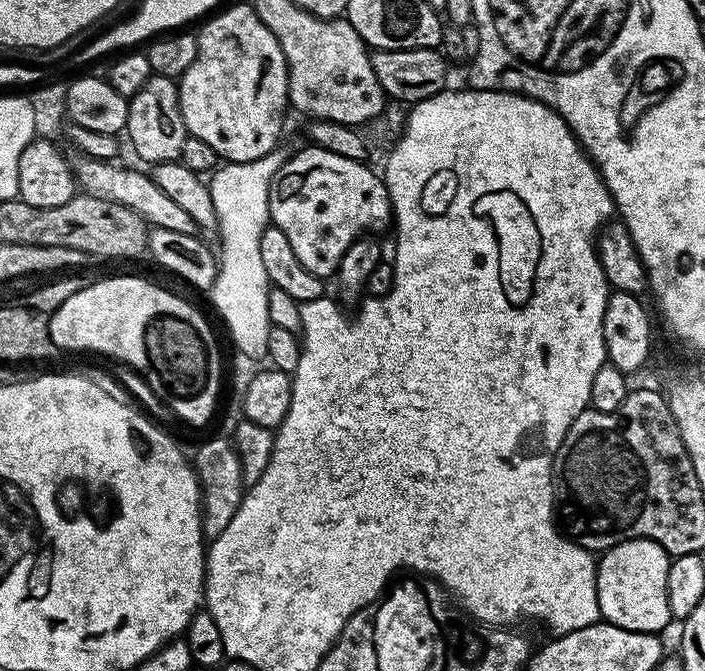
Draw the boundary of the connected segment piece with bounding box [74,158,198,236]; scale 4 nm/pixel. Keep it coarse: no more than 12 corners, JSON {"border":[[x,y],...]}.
{"border":[[75,161],[87,195],[134,210],[152,228],[197,235],[198,225],[147,171]]}

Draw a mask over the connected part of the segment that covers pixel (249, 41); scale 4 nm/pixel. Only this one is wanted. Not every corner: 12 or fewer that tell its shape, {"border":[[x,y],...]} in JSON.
{"border":[[255,7],[217,11],[179,77],[221,161],[281,143],[288,67]]}

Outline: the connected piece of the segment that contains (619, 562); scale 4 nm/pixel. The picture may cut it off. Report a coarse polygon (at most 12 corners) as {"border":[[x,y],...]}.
{"border":[[627,540],[596,565],[601,617],[663,633],[668,551]]}

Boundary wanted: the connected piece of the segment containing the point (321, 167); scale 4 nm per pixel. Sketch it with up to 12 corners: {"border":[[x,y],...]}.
{"border":[[307,147],[269,188],[271,227],[310,274],[393,223],[367,163]]}

